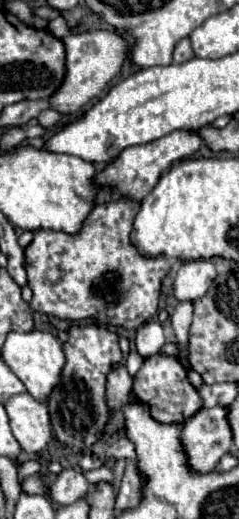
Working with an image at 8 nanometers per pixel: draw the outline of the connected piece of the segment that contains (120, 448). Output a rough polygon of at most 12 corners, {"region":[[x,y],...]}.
{"region":[[121,437],[117,443],[103,441],[91,447],[103,459],[135,459],[135,445]]}

